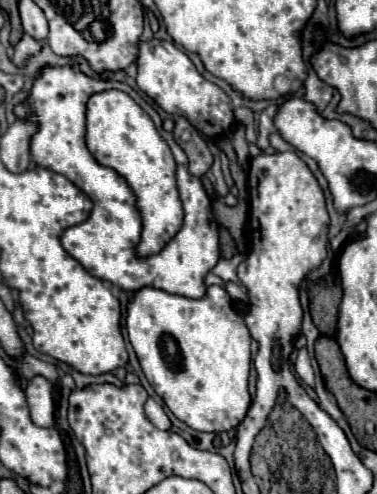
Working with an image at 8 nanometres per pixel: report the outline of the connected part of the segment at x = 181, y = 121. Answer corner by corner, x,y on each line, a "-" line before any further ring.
176,118
176,128
174,128
174,138
178,146
186,152
188,162
190,162
190,174
194,176
204,176
208,168
212,166
212,154
208,150
208,144
204,136
184,118

